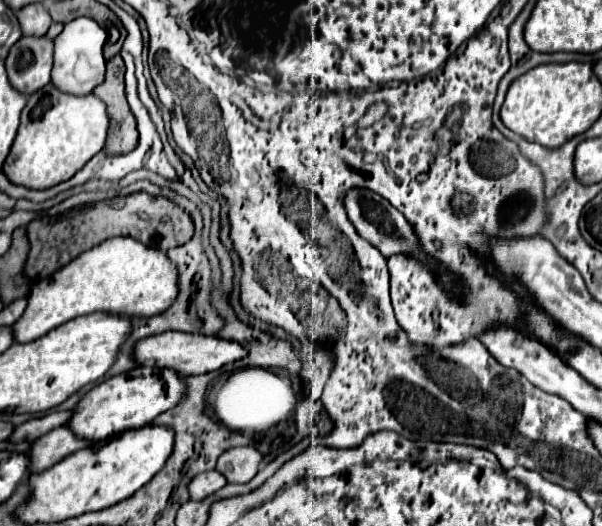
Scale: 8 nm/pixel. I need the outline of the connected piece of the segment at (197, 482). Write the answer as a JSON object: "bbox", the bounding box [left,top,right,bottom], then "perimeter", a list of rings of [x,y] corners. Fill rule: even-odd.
{"bbox":[188,471,226,501],"perimeter":[[[206,471],[206,473],[198,473],[188,483],[188,493],[190,493],[190,499],[200,501],[200,499],[208,497],[210,493],[218,491],[224,485],[226,485],[226,479],[222,477],[222,473],[218,473],[218,471]]]}

